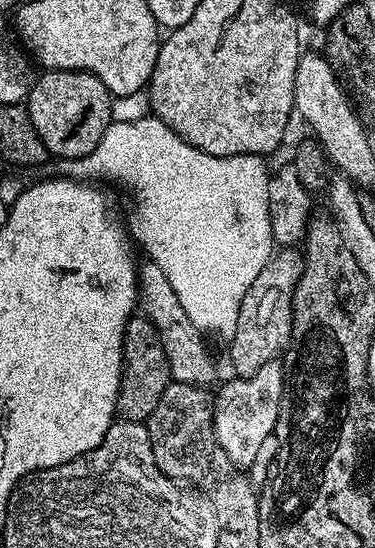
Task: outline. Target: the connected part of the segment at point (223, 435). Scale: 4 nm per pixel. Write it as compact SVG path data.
M278 360L270 361L269 363L265 363L261 367L257 367L257 371L253 371L248 375L248 377L240 377L238 375L232 376L232 381L227 381L223 386L219 389L219 394L216 392L213 397L213 420L215 422L215 441L216 443L222 447L225 451L225 455L231 462L236 465L236 467L244 467L243 465L252 465L256 464L256 457L258 455L258 451L261 448L262 443L265 441L265 437L271 434L274 434L275 424L277 423L277 419L279 418L279 408L281 407L281 403L283 402L283 366L280 364Z

